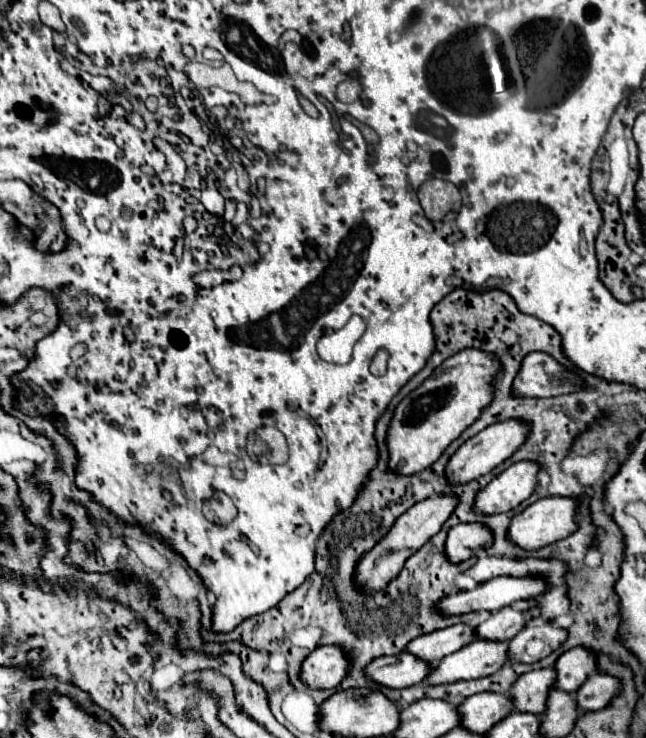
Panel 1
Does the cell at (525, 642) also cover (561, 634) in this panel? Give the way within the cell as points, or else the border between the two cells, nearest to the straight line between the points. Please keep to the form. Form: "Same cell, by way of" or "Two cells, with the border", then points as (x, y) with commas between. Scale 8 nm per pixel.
Same cell, by way of (530, 632)

